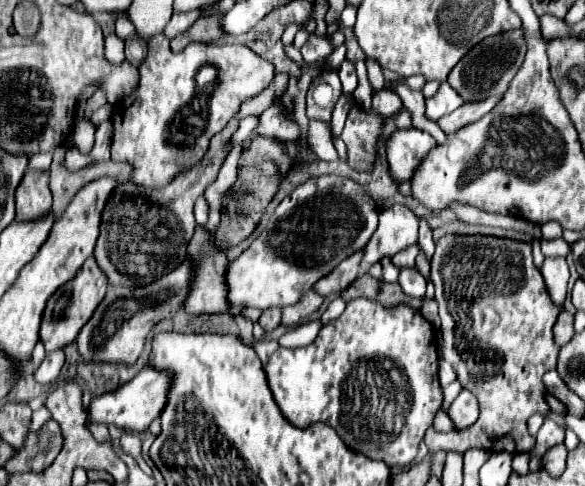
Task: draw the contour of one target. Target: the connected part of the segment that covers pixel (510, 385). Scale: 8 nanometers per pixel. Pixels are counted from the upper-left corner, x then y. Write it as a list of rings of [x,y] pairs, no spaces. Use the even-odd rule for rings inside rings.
[[[446,233],[436,243],[436,251],[432,257],[432,281],[436,287],[436,301],[440,305],[440,319],[444,331],[442,357],[454,367],[462,387],[478,397],[482,411],[474,425],[454,433],[450,441],[446,441],[446,449],[456,449],[464,453],[470,447],[486,447],[488,451],[526,453],[534,443],[534,439],[526,429],[528,417],[534,413],[546,417],[550,413],[550,405],[546,403],[548,389],[542,377],[544,373],[556,369],[558,347],[554,345],[552,327],[560,313],[560,309],[548,297],[542,273],[532,263],[532,245],[526,241],[492,237],[492,235]],[[464,285],[478,285],[476,291],[472,293],[472,301],[468,303],[466,317],[464,317]]]

